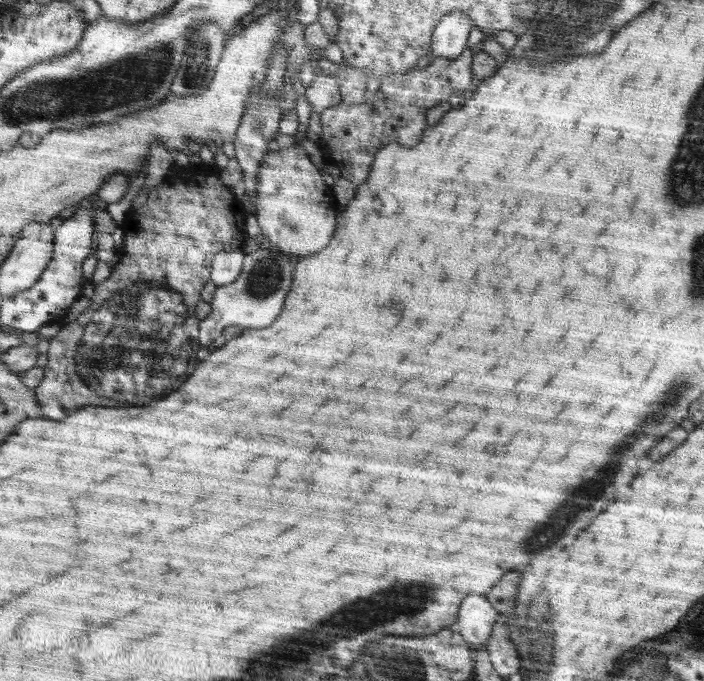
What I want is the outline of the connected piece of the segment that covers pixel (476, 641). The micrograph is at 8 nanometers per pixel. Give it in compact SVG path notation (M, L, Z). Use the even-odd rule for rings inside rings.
M476 593L468 595L466 604L461 605L462 616L458 616L457 619L457 632L477 651L480 646L487 646L496 618L496 610L485 595Z

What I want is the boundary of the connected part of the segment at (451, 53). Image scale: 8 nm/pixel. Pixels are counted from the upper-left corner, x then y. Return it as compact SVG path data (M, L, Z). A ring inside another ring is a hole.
M455 11L446 14L445 19L438 24L433 36L433 54L436 57L456 59L468 48L468 38L473 22L464 13Z

